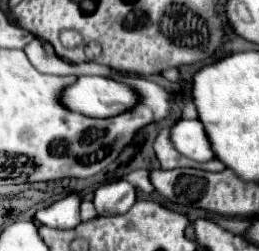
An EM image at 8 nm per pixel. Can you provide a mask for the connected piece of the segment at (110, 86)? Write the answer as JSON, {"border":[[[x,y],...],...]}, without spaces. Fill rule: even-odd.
{"border":[[[83,75],[63,91],[63,105],[87,117],[115,117],[139,103],[139,93],[127,83]]]}

